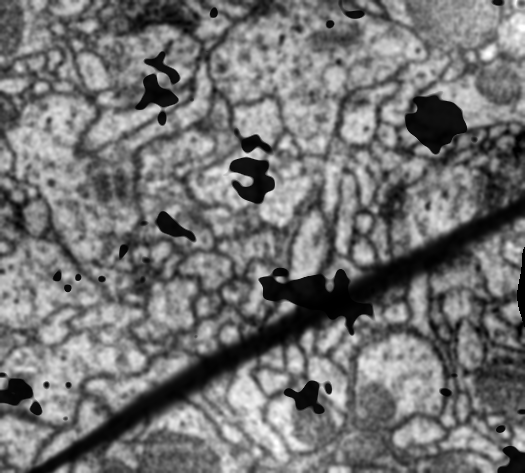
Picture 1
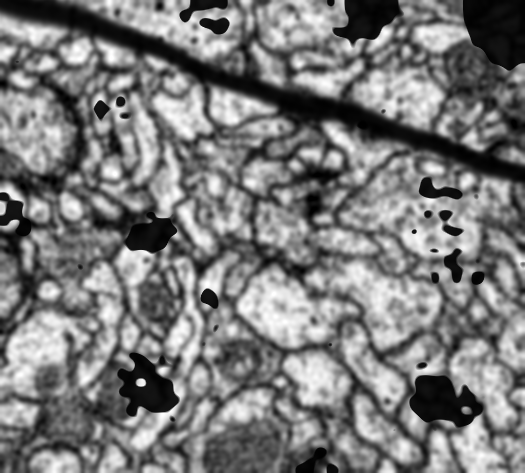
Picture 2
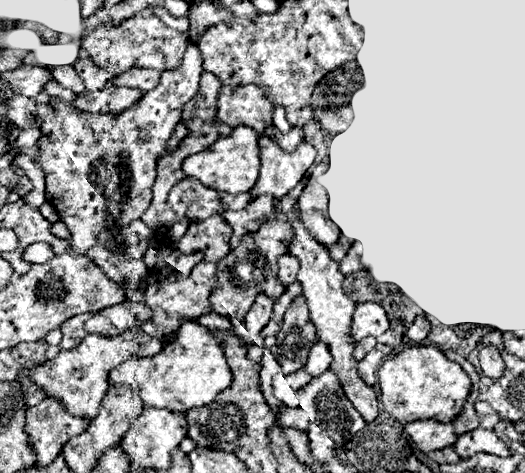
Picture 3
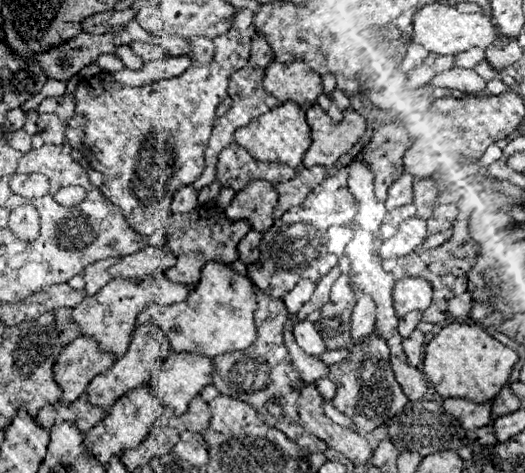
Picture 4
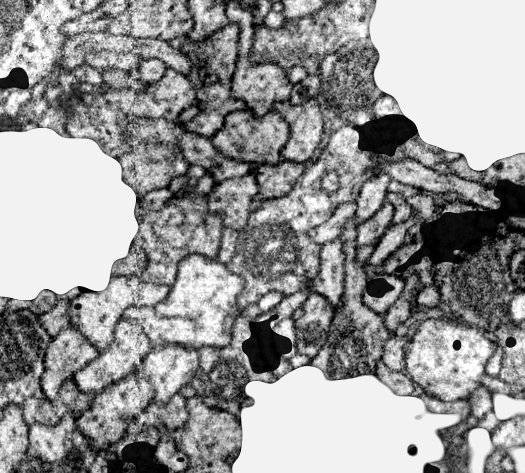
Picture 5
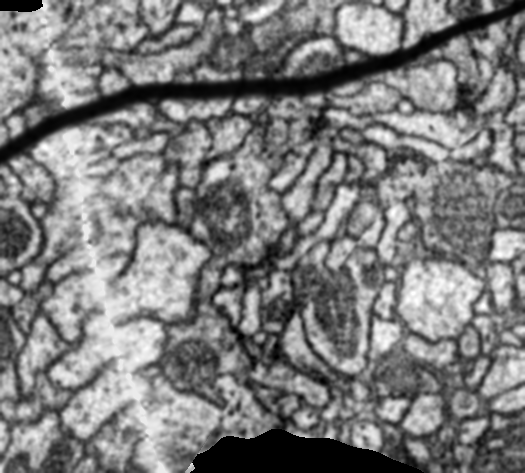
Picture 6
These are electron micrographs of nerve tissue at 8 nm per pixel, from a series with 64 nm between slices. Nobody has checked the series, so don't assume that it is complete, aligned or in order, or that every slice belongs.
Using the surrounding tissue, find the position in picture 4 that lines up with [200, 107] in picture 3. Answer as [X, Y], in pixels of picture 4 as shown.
[251, 80]

